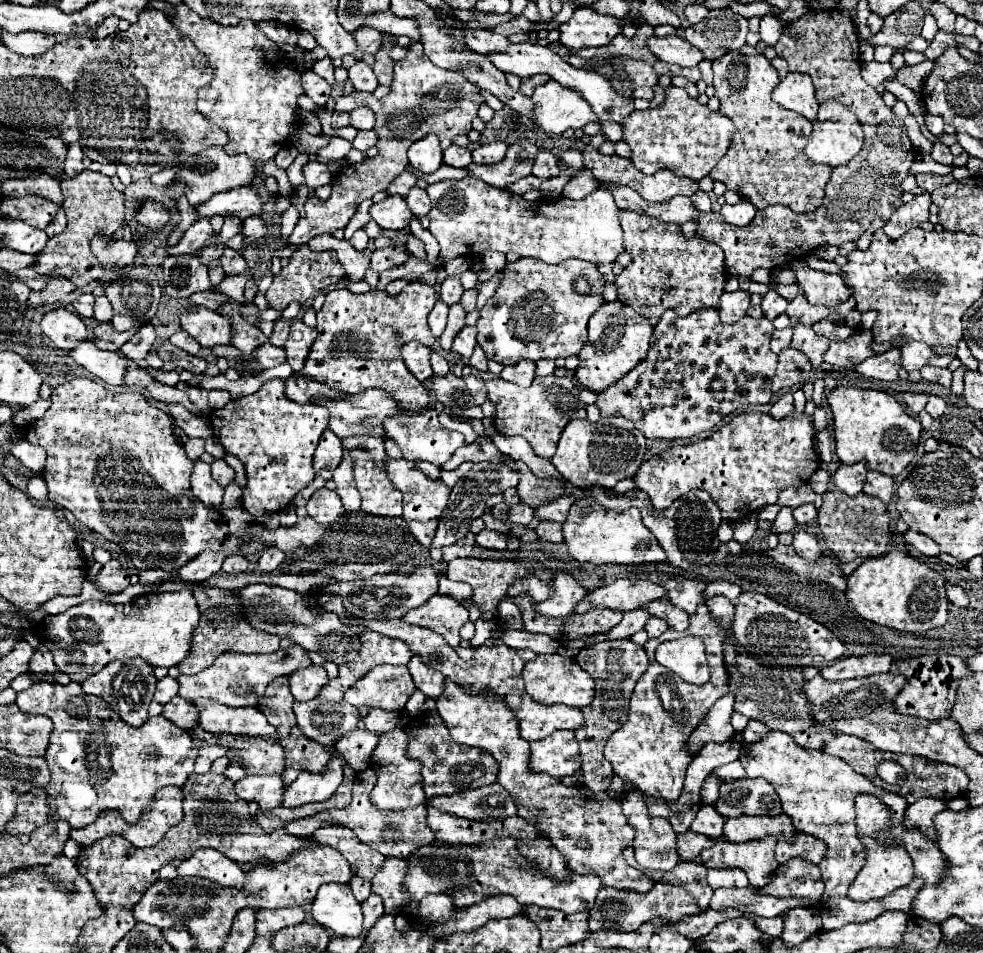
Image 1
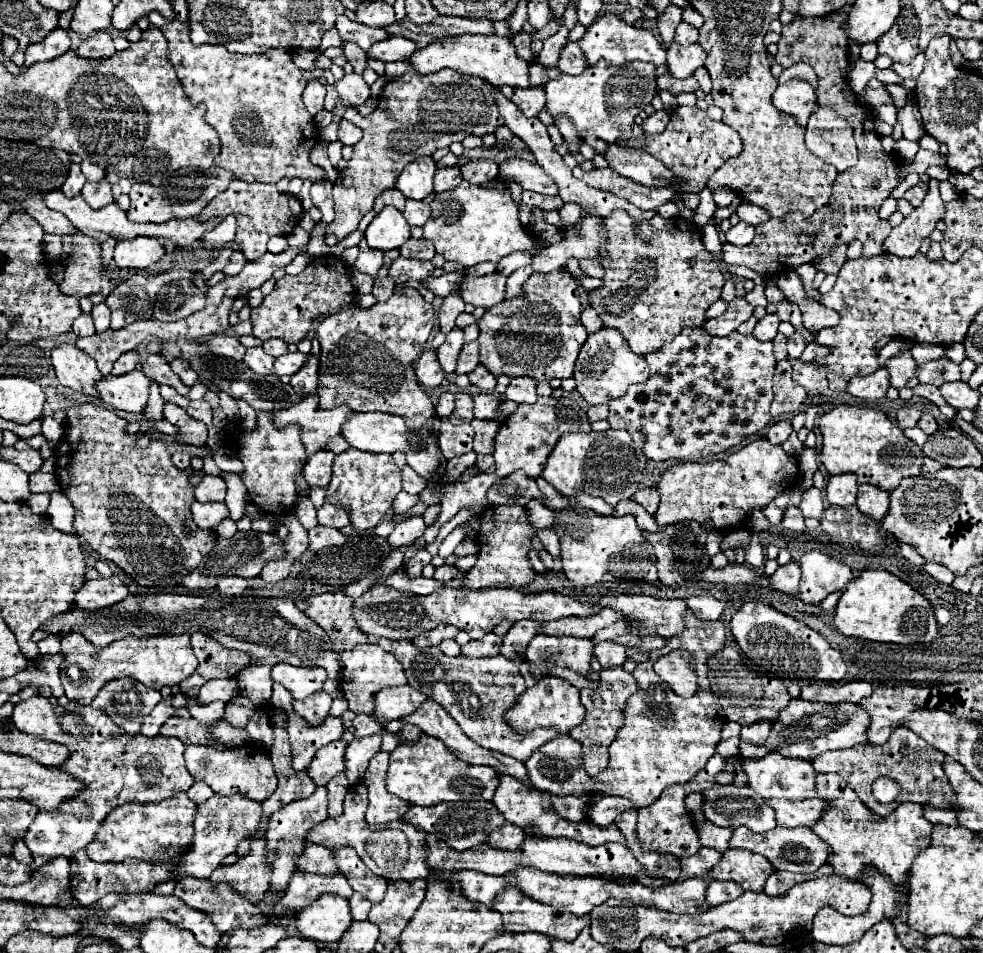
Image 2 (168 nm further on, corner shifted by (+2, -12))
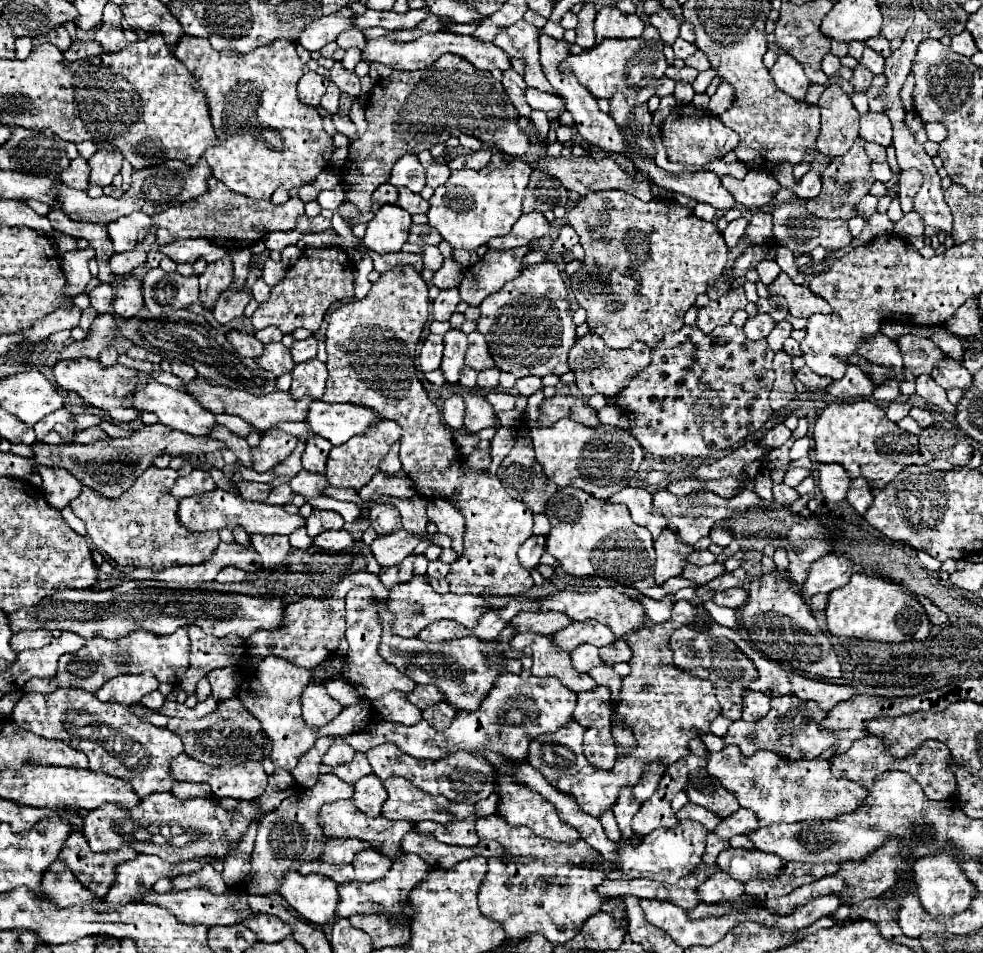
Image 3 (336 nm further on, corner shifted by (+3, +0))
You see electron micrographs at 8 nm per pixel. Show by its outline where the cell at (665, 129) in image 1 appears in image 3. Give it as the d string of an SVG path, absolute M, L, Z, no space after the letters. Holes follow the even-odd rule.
M678 105L664 121L660 135L666 147L668 159L690 163L690 165L706 165L714 159L722 159L738 145L738 133L726 127L716 115L710 115L708 111L700 111L694 105Z

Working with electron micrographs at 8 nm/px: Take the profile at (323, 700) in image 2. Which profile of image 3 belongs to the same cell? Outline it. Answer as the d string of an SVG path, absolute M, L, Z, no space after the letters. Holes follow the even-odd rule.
M310 683L302 695L302 717L306 721L308 727L324 727L326 723L330 723L340 711L344 709L342 703L338 703L336 699L332 699L326 693L324 685L316 685Z

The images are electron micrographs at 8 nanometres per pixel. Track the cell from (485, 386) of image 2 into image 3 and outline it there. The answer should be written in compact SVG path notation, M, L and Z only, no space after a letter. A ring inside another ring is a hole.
M496 367L480 371L478 373L478 389L494 391L498 387L498 377L500 377L500 369L496 369Z

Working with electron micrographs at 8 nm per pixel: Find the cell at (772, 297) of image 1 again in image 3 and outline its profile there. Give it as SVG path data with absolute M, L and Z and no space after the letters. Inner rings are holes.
M760 313L756 317L748 317L746 325L744 325L744 333L748 339L752 341L758 341L758 339L764 339L770 335L770 331L774 329L774 319L768 315L768 313Z

